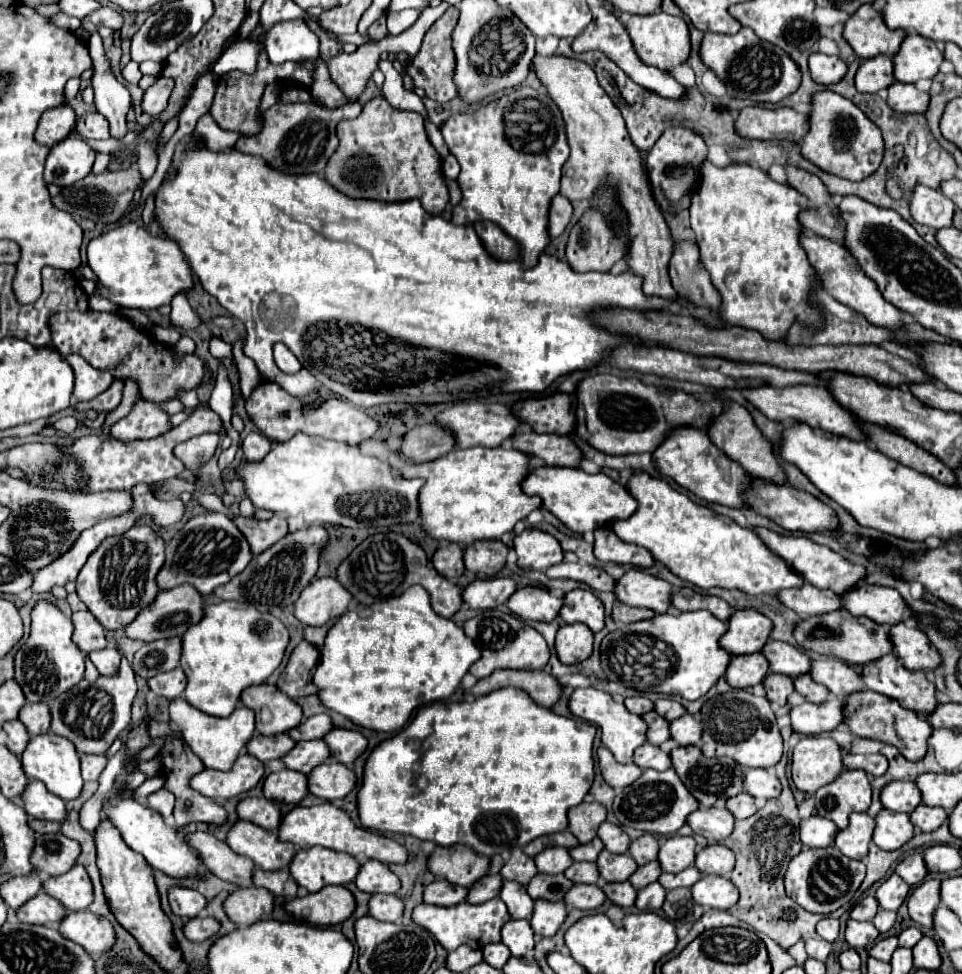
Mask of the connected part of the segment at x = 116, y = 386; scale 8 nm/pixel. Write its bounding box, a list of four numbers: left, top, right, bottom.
[74,379,124,413]

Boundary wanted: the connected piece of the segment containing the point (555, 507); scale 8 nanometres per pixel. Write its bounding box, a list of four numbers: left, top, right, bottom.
[520,467,636,533]

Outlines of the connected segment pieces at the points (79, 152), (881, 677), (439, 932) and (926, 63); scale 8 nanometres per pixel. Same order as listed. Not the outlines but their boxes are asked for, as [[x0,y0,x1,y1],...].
[[44,135,96,187],[862,653,936,715],[412,897,510,951],[892,33,944,83]]

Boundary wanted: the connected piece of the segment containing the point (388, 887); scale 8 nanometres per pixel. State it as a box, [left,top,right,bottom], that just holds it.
[354,861,400,893]

